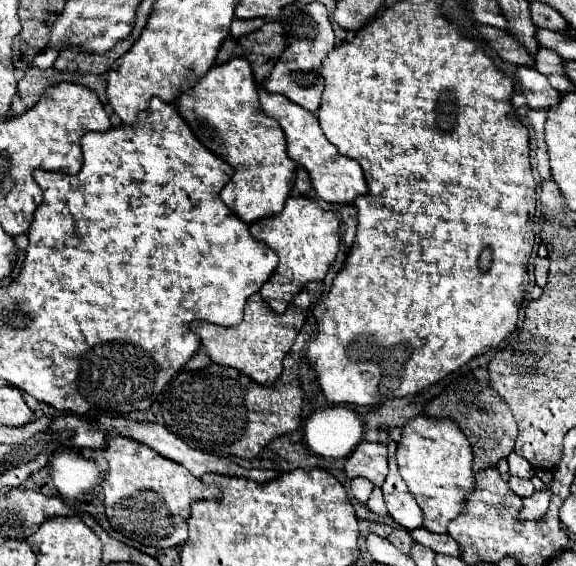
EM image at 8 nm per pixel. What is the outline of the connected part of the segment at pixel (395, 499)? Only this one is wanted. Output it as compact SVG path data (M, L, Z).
M389 443L389 453L387 453L387 461L389 461L389 473L385 477L383 483L383 497L389 509L389 515L407 531L411 529L419 529L423 527L423 515L419 505L415 503L415 499L411 497L405 481L399 475L397 469L397 461L395 461L395 451L397 451L397 443Z

